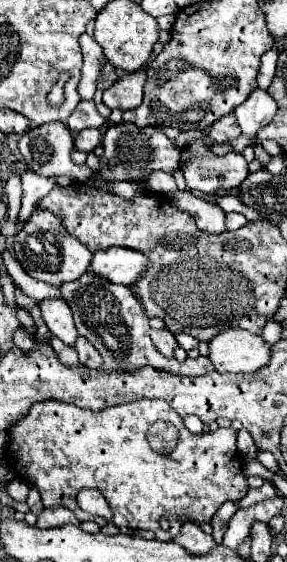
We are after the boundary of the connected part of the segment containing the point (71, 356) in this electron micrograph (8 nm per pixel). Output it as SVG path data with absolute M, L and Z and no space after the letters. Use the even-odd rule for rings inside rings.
M50 335L50 345L54 347L54 351L58 353L58 359L64 363L64 365L70 365L70 367L78 367L78 355L76 355L76 349L74 347L68 347L66 343L62 343L60 339L56 339L56 335Z

